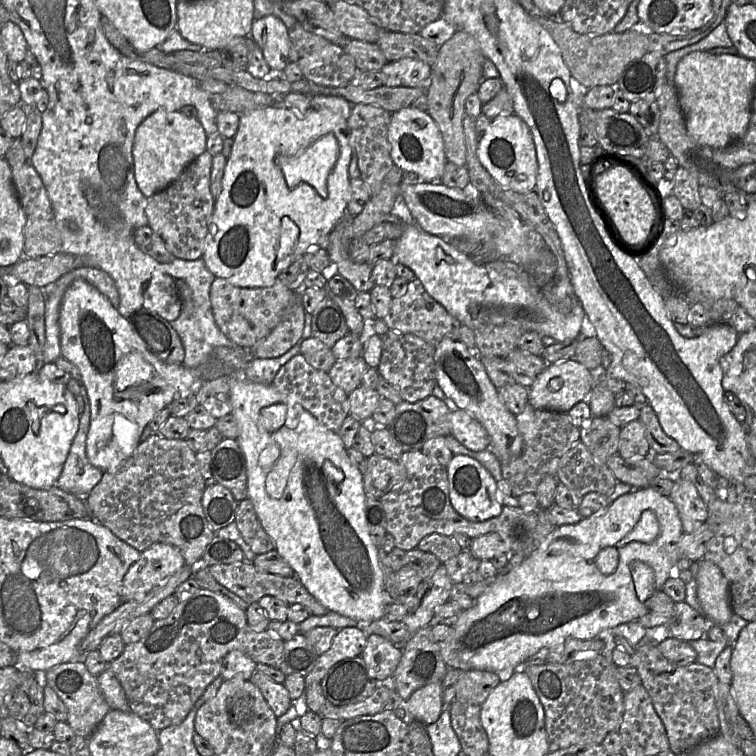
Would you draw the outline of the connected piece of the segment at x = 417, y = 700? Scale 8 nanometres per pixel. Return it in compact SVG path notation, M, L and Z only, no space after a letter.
M431 683L416 690L405 703L413 721L424 726L433 724L444 710L441 683Z

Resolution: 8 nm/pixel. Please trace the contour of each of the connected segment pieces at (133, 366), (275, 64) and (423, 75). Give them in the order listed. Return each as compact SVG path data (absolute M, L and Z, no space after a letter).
M82 279L74 280L66 289L60 305L61 355L80 370L90 402L90 425L86 440L89 462L103 472L116 469L133 456L142 434L155 415L173 401L195 392L203 382L199 369L171 365L155 357L146 347L129 319L123 317L94 286Z
M274 15L254 20L249 35L263 51L273 74L281 74L289 62L290 36L285 23Z
M402 58L388 62L380 72L383 86L414 88L427 85L431 66L421 60Z

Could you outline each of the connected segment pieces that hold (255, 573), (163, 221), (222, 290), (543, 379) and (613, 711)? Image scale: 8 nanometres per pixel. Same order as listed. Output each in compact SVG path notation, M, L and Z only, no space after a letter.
M243 561L229 565L207 565L213 578L222 586L233 592L247 603L258 603L264 596L273 596L288 605L303 605L311 615L324 615L330 612L313 595L311 595L296 577L283 577L258 570L253 563Z
M205 151L195 158L180 176L163 190L147 198L145 214L149 226L164 241L176 259L196 260L202 257L215 198L210 191L213 155Z
M215 278L210 287L210 302L215 323L222 333L235 346L250 349L281 321L295 293L279 278L272 286L259 288L241 288L223 278Z
M574 359L556 362L535 379L529 389L529 403L538 409L567 413L574 405L588 398L594 386L594 373Z
M611 652L593 660L572 663L529 663L521 667L529 677L532 687L544 708L545 728L549 752L573 745L600 744L611 732L617 732L624 712L624 692L615 678L618 667L613 663Z

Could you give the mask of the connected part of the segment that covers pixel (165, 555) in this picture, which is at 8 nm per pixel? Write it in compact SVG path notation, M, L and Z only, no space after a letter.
M164 543L151 545L141 552L139 560L132 564L125 574L121 591L122 601L141 601L185 564L177 547Z

